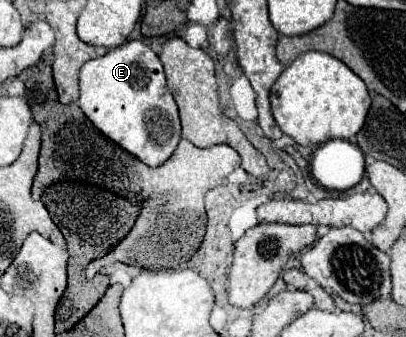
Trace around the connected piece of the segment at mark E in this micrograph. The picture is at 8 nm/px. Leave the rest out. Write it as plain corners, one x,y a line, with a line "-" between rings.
138,39
126,41
120,47
110,49
104,57
98,57
98,59
92,59
92,61
84,63
84,67
80,69
80,99
78,99
78,105
80,105
82,113
108,139
118,143
128,153
136,155
148,167
156,167
162,161
166,161
174,153
174,149
180,141
178,107
174,103
174,97
172,97
170,89
166,87
166,77
164,77
162,63
160,63
158,55
146,43
142,43

